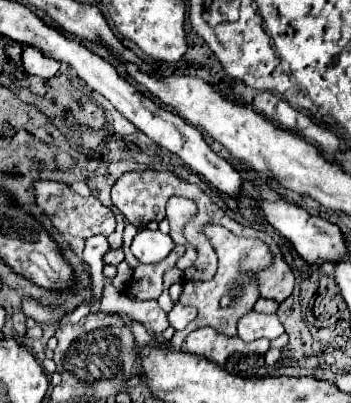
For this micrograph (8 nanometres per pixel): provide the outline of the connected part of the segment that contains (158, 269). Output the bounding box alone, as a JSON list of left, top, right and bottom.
[127,246,185,300]

